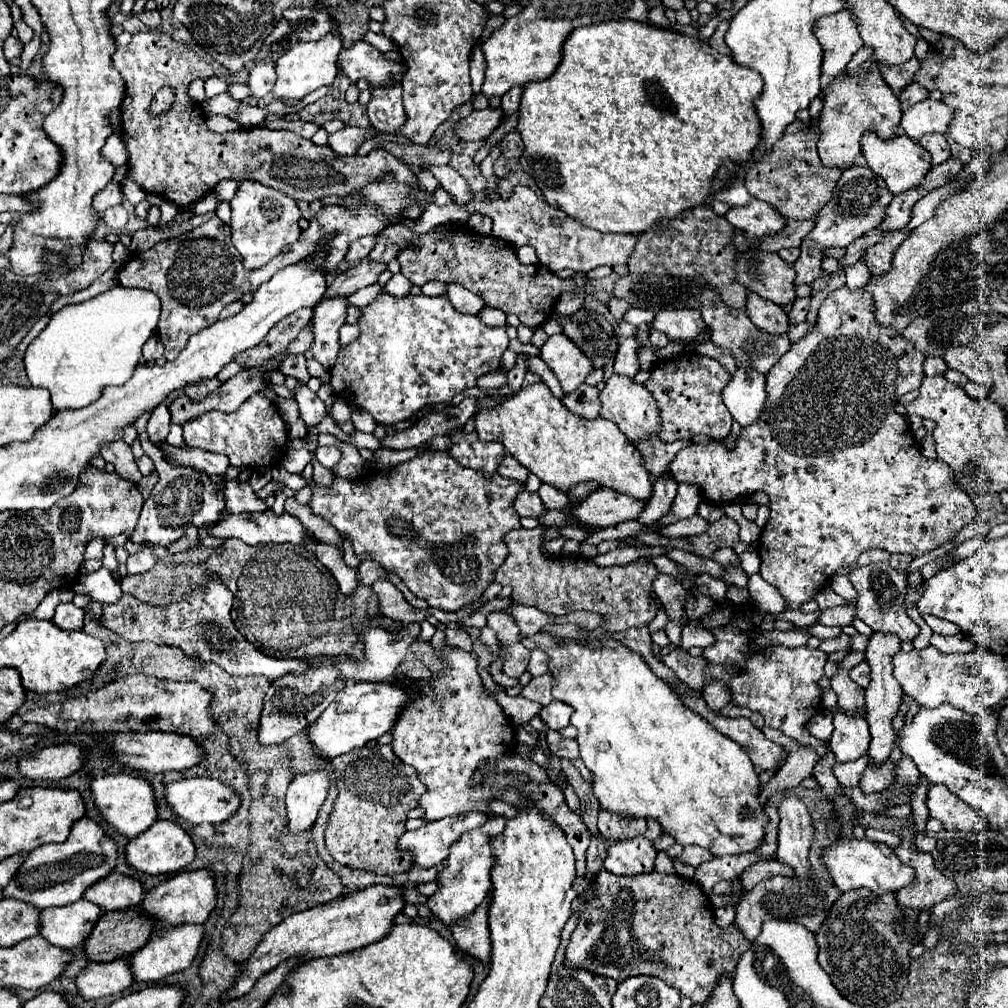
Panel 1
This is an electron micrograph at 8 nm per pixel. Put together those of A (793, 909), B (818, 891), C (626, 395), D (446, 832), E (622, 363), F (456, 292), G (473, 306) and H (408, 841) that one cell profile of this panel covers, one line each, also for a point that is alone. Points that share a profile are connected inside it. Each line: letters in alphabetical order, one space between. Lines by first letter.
A B
C
D H
E
F G

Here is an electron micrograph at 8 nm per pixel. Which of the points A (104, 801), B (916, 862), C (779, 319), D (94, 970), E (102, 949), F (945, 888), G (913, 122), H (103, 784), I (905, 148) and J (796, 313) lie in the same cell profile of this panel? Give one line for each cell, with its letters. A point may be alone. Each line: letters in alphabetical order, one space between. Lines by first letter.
A H
B F
C
D
E
G
I
J

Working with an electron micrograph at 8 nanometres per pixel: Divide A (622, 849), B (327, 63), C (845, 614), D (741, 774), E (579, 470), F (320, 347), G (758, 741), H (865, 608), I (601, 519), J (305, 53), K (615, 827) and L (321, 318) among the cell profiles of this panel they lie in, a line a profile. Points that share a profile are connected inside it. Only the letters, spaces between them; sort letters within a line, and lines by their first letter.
A
B J
C
D
E
F L
G
H
I
K

